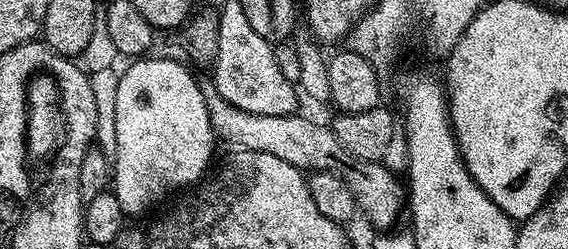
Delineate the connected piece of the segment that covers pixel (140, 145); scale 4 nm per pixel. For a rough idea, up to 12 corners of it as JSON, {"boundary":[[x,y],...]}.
{"boundary":[[141,56],[115,92],[129,216],[196,187],[215,135],[194,71]]}

